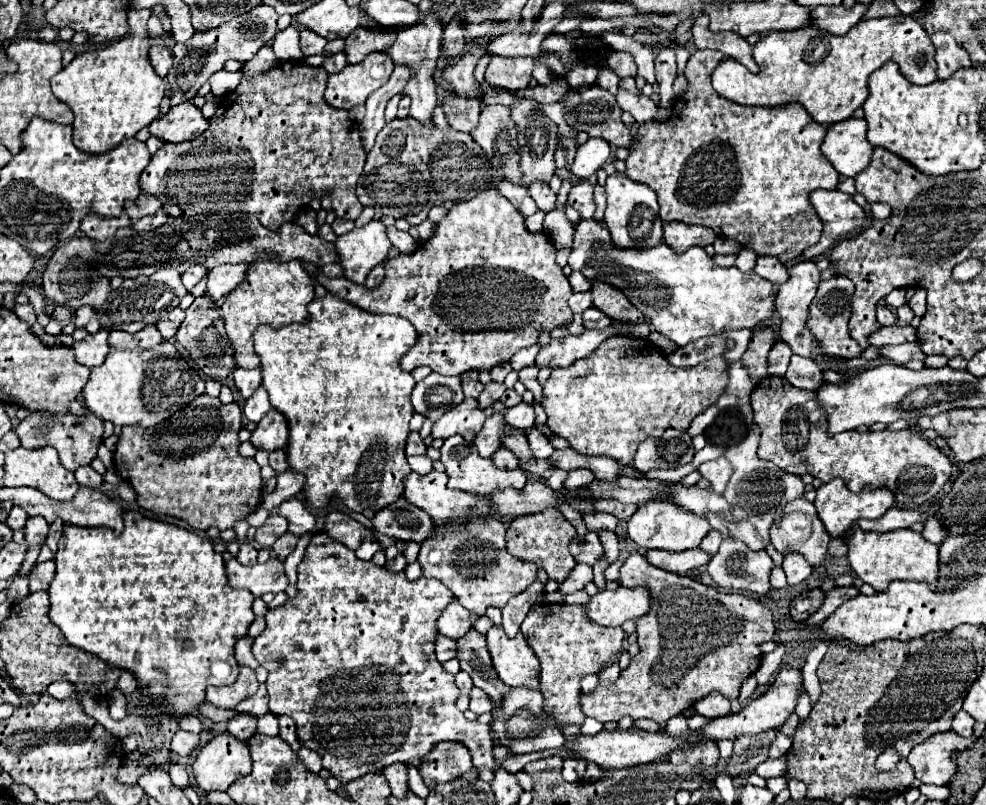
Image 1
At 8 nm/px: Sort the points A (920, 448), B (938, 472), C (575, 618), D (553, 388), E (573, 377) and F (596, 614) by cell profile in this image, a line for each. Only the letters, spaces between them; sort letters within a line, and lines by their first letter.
A B
C
D E
F

